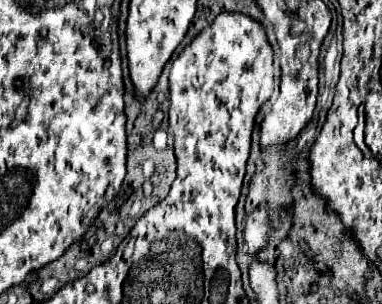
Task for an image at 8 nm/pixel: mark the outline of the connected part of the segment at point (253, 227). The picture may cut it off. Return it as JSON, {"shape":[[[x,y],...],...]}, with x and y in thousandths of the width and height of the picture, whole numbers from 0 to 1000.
{"shape":[[[678,678],[662,704],[647,711],[647,737],[641,737],[641,789],[652,803],[652,836],[668,842],[688,809],[699,809],[704,763],[709,763],[709,737],[704,737],[699,678]]]}

